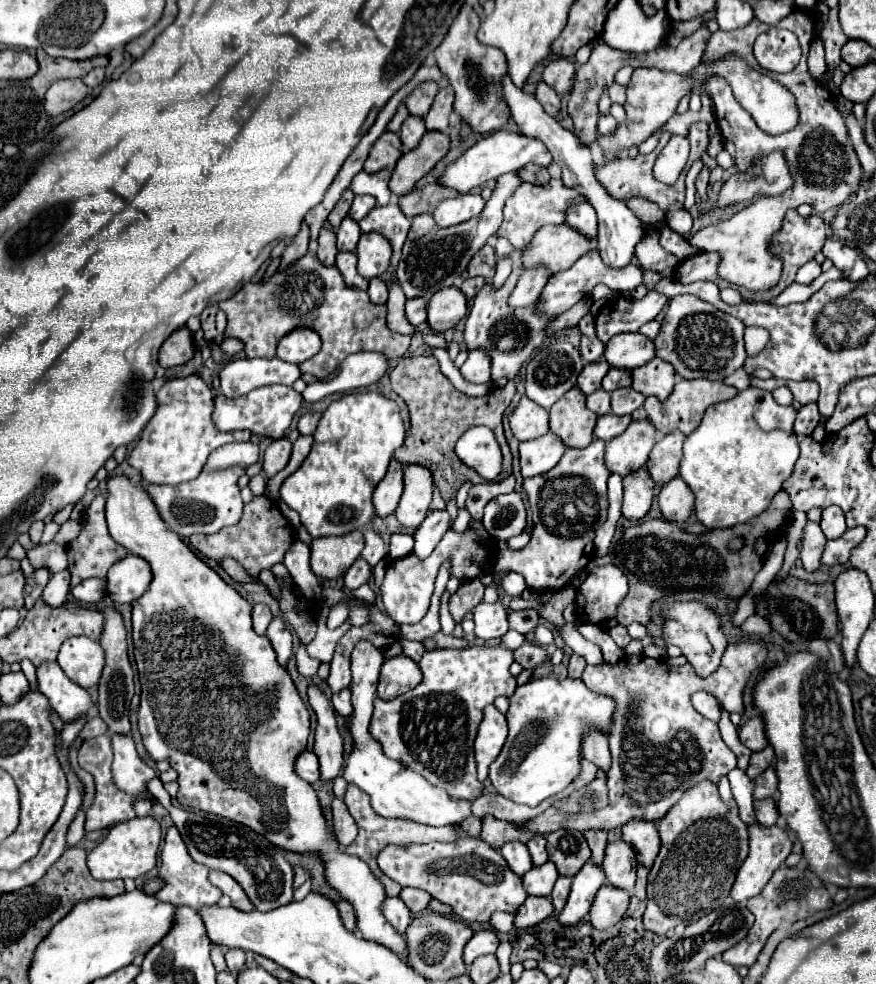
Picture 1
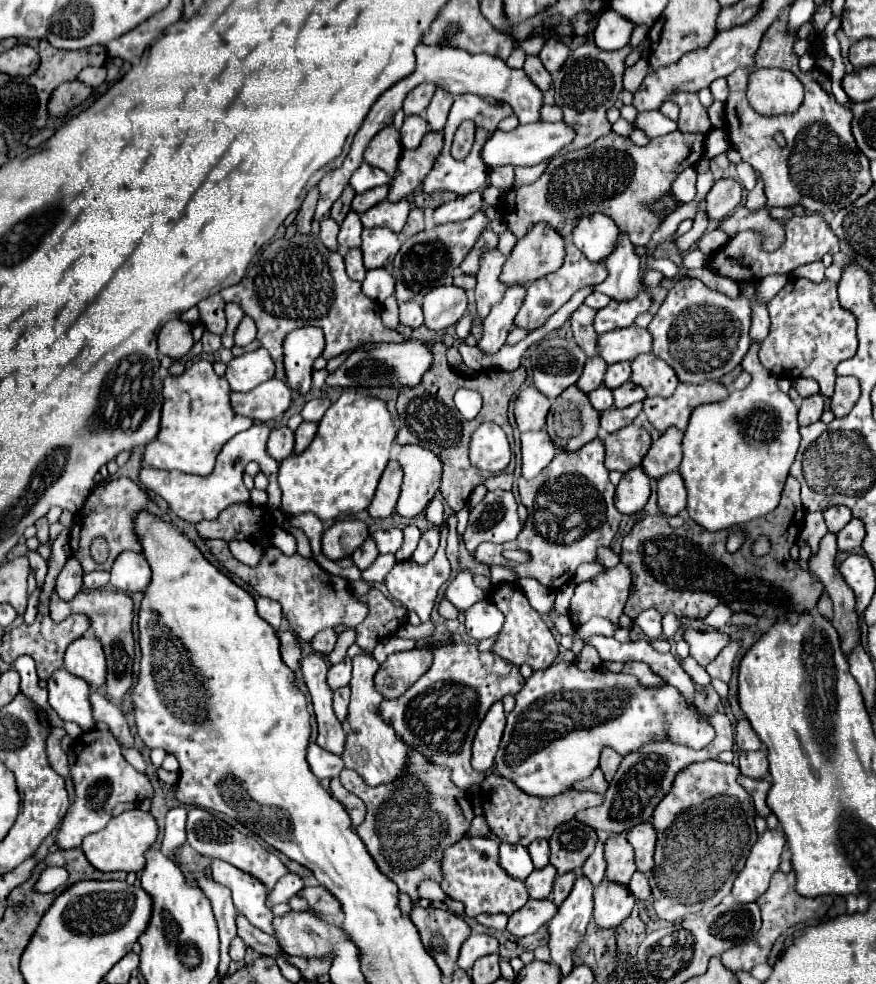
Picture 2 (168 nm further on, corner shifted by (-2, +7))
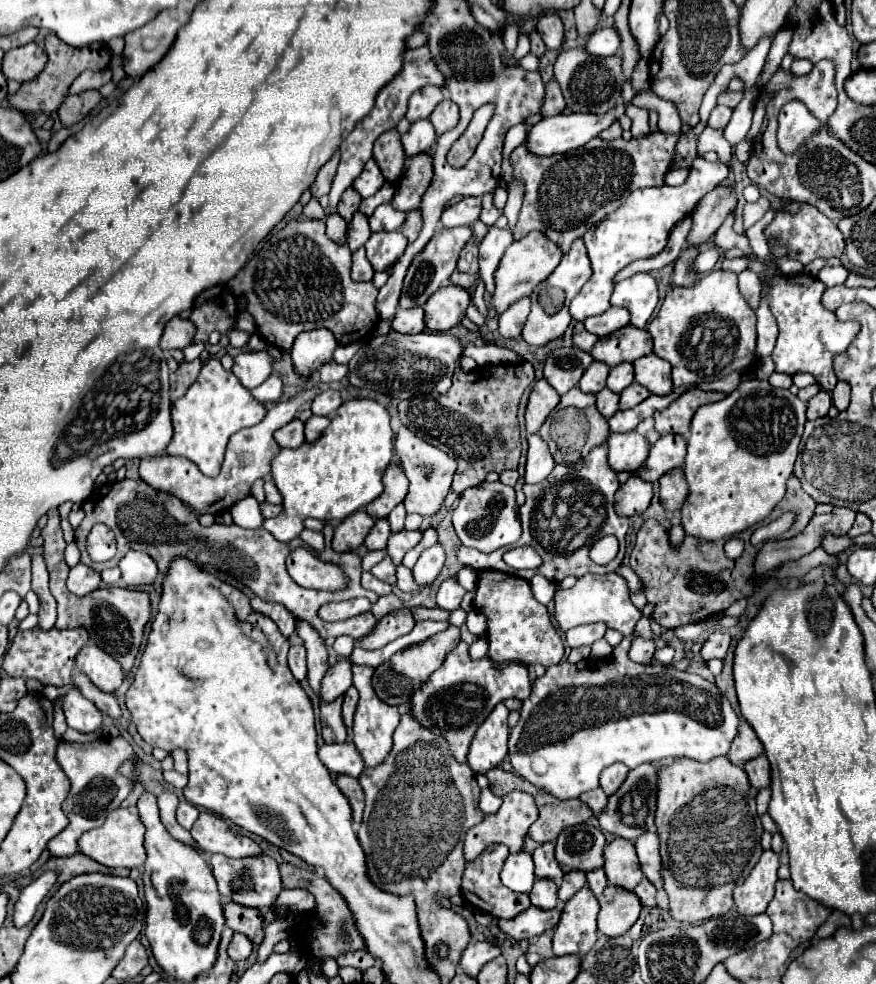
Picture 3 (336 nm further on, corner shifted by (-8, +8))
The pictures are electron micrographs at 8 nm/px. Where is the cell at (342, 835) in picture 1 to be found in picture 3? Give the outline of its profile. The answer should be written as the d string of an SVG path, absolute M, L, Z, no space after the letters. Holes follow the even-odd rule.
M338 775L336 785L348 797L348 801L352 805L352 821L354 821L354 827L358 827L362 821L362 811L364 811L364 791L362 791L358 779L348 777L348 775Z

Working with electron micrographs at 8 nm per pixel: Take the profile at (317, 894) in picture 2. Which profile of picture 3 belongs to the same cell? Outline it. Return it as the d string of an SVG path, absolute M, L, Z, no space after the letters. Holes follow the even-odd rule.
M284 889L280 893L280 897L276 899L276 907L288 907L288 911L312 911L316 907L316 901L312 897L312 893L308 893L306 889Z

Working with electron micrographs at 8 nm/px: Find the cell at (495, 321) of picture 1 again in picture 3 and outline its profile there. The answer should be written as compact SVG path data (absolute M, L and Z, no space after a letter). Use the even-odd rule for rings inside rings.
M492 225L480 243L480 277L484 279L488 293L494 291L494 271L512 241L512 231L508 227L498 229Z

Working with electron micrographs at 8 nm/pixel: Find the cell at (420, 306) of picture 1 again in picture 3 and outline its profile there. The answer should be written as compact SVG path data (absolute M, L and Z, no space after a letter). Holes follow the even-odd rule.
M422 307L400 309L396 317L390 321L390 327L398 333L420 333L424 331L424 311Z

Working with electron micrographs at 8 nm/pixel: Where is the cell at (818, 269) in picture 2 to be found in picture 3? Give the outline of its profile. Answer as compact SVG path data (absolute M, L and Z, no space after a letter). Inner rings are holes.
M838 265L838 267L824 267L820 273L818 273L818 279L826 285L826 287L834 287L834 285L842 285L848 277L848 271Z

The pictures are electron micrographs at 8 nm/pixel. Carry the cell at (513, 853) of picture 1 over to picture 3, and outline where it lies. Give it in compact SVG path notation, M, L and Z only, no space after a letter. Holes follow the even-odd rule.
M522 851L508 855L504 869L502 869L502 883L516 893L528 893L532 891L536 877L534 877L534 861L532 855Z

